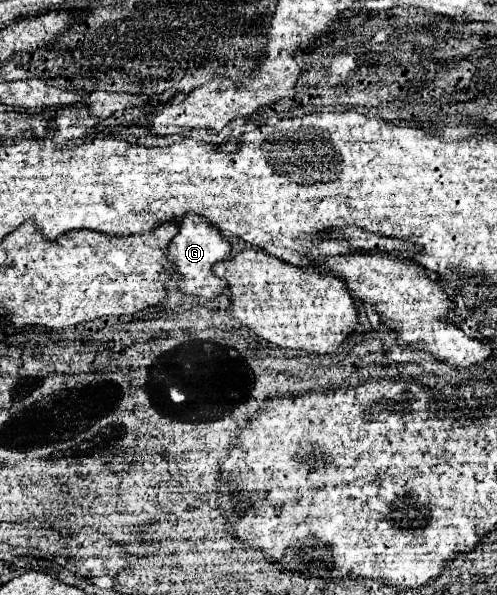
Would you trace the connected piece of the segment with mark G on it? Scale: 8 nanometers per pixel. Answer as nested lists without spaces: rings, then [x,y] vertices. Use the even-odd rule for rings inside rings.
[[[185,216],[177,236],[169,242],[169,250],[167,250],[167,256],[175,264],[175,270],[179,274],[177,288],[187,296],[199,296],[205,300],[213,300],[223,292],[227,292],[229,288],[227,282],[215,276],[213,266],[215,262],[229,258],[229,250],[231,246],[227,238],[221,232],[217,232],[217,228],[213,228],[207,220],[201,220],[201,216]]]

